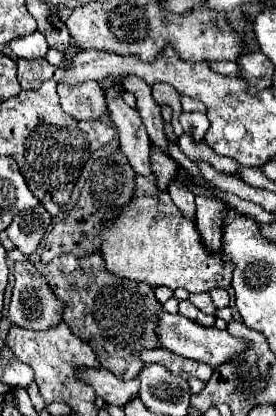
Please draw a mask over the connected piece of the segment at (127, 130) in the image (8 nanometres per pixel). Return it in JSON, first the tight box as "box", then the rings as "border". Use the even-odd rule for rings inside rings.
{"box":[105,88,151,176],"border":[[[105,88],[107,96],[107,106],[109,106],[109,116],[113,120],[113,126],[119,132],[119,148],[127,156],[131,168],[139,176],[149,176],[151,174],[151,164],[149,164],[149,152],[151,152],[151,140],[145,132],[145,126],[139,118],[139,112],[135,108],[129,108],[121,100],[123,88]]]}

